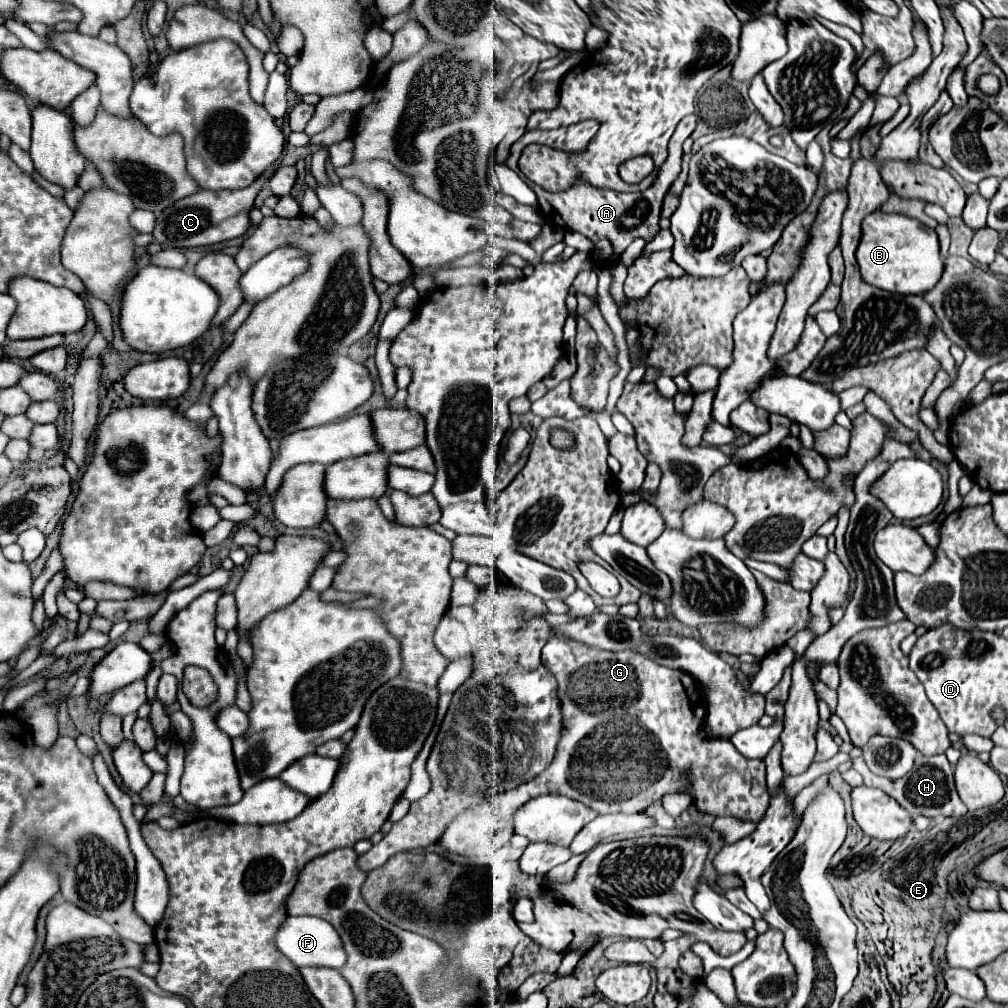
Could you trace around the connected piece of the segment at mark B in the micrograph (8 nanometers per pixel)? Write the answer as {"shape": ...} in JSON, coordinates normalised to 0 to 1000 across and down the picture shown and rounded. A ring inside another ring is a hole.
{"shape":[[[868,210],[856,218],[856,234],[850,246],[854,276],[878,290],[908,292],[922,290],[938,268],[938,258],[932,250],[932,236],[926,226],[916,224],[908,216],[892,212]]]}

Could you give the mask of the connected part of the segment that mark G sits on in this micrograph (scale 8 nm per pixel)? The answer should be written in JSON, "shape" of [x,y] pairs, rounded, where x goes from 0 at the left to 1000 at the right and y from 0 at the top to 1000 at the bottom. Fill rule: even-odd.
{"shape":[[[559,629],[547,631],[547,635],[539,643],[537,655],[539,661],[553,675],[555,696],[559,704],[559,722],[551,752],[545,758],[545,762],[535,770],[531,770],[527,776],[521,776],[519,780],[513,780],[511,784],[505,784],[495,792],[469,800],[461,804],[457,810],[453,810],[455,817],[451,812],[436,831],[436,837],[443,845],[453,849],[467,849],[473,847],[479,839],[489,841],[501,839],[511,827],[509,808],[521,796],[539,788],[559,788],[578,796],[580,800],[584,800],[594,808],[610,808],[610,806],[636,806],[646,796],[654,794],[660,788],[682,784],[686,788],[688,800],[693,806],[701,806],[705,810],[727,810],[743,815],[757,813],[763,800],[759,758],[755,754],[741,756],[741,752],[733,752],[733,748],[729,748],[729,740],[725,740],[723,734],[695,730],[695,724],[699,720],[697,710],[701,710],[699,704],[701,690],[697,681],[693,681],[693,677],[689,677],[686,669],[654,661],[644,651],[630,645],[618,647],[594,645],[580,641],[572,635],[566,635]]]}

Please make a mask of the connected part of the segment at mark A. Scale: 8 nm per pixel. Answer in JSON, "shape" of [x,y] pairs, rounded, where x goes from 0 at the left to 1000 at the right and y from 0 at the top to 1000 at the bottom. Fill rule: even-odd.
{"shape":[[[689,113],[678,117],[678,121],[674,123],[674,129],[670,129],[670,133],[664,141],[664,155],[658,161],[658,165],[654,167],[652,179],[648,181],[648,185],[644,185],[638,190],[614,192],[614,190],[606,190],[606,188],[588,188],[588,185],[574,183],[574,185],[568,185],[566,188],[545,192],[545,190],[537,188],[535,185],[531,185],[529,181],[525,181],[527,188],[533,192],[535,206],[537,206],[541,220],[547,218],[553,224],[580,232],[590,242],[590,258],[594,262],[610,260],[630,236],[640,236],[642,240],[648,238],[648,234],[654,230],[652,222],[654,222],[654,214],[656,214],[658,196],[660,196],[662,188],[666,187],[666,183],[676,173],[676,155],[678,155],[676,145],[688,133],[689,125],[691,125]]]}

